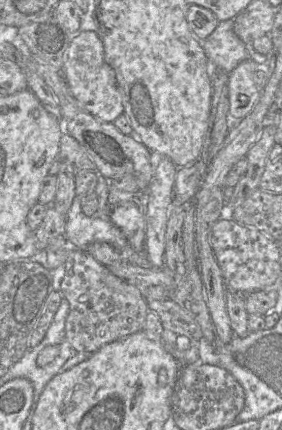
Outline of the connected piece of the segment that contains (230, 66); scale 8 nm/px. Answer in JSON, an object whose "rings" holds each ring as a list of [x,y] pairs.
{"rings":[[[233,19],[219,21],[208,37],[198,40],[212,66],[217,66],[227,74],[250,58],[247,45],[234,33],[233,24]]]}

